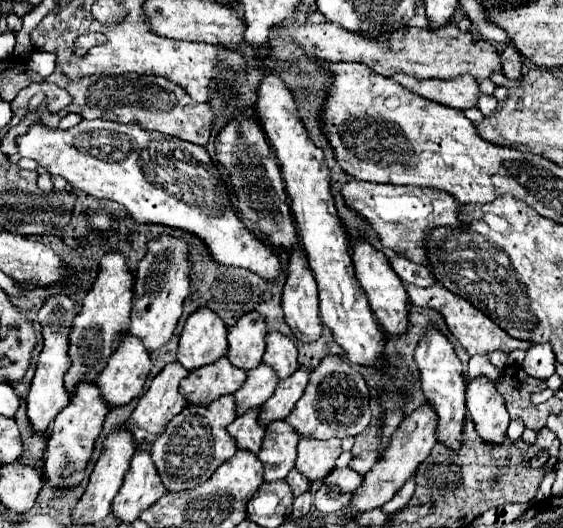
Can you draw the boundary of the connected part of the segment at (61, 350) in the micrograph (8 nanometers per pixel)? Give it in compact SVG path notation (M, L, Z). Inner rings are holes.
M55 294L47 298L37 314L39 324L43 328L43 350L37 362L37 370L31 382L31 390L27 396L27 416L35 432L45 432L49 422L59 414L59 410L69 404L69 392L63 384L63 378L71 366L69 360L69 332L73 318L77 316L75 310L75 300L69 294Z

